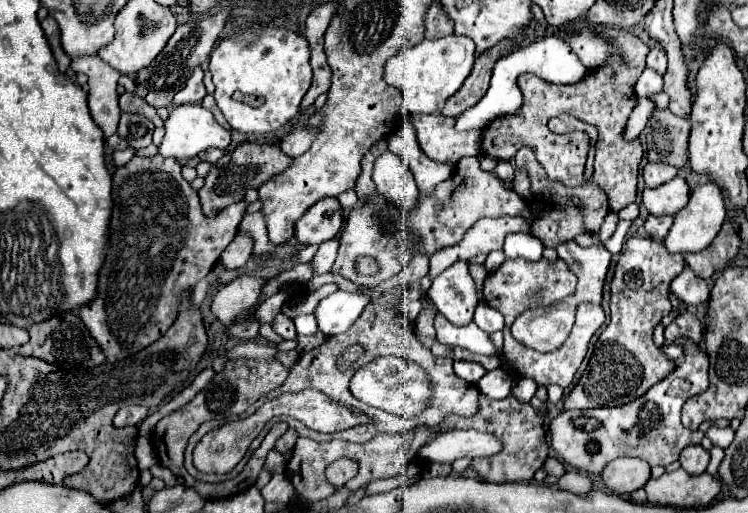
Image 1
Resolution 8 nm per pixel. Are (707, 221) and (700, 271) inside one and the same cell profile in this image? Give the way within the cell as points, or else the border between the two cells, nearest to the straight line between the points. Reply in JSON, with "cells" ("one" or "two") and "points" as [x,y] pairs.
{"cells":"two","points":[[685,253],[698,253],[705,250],[720,233],[722,224],[728,219]]}

